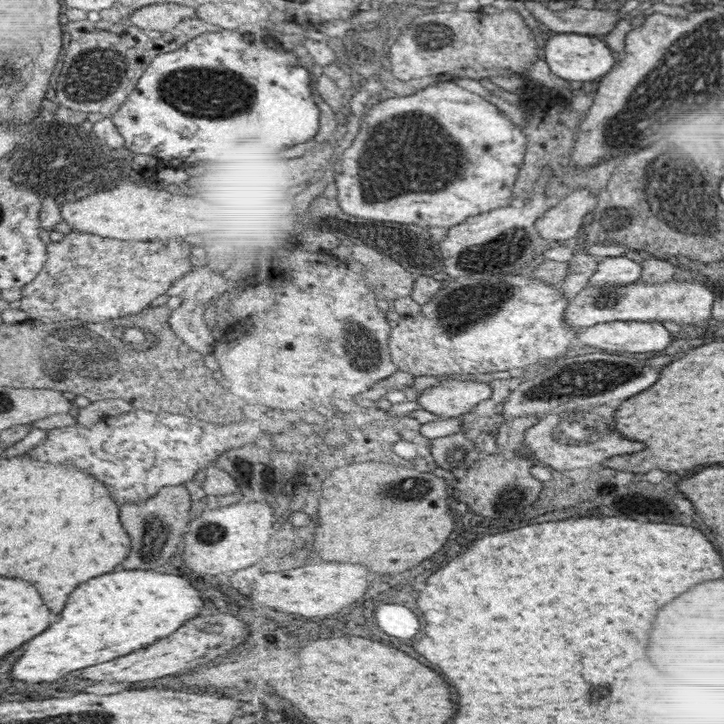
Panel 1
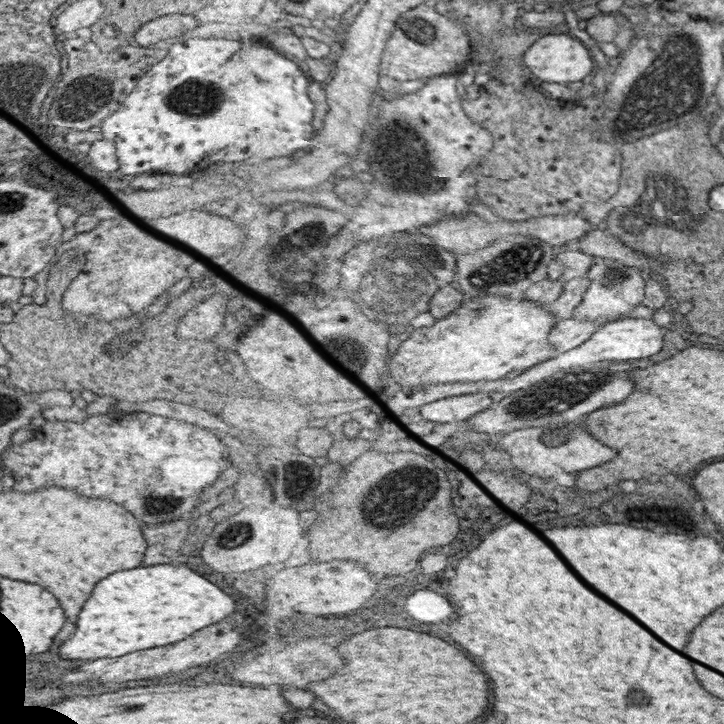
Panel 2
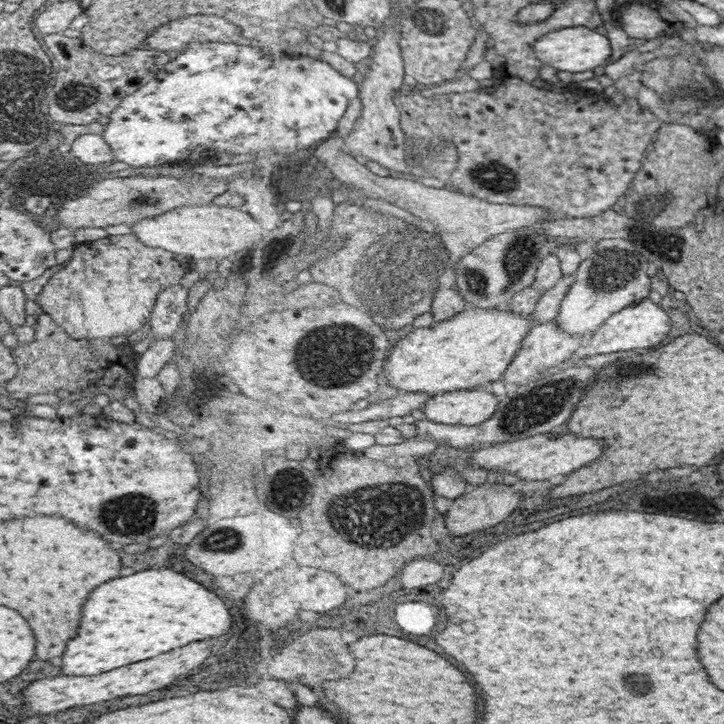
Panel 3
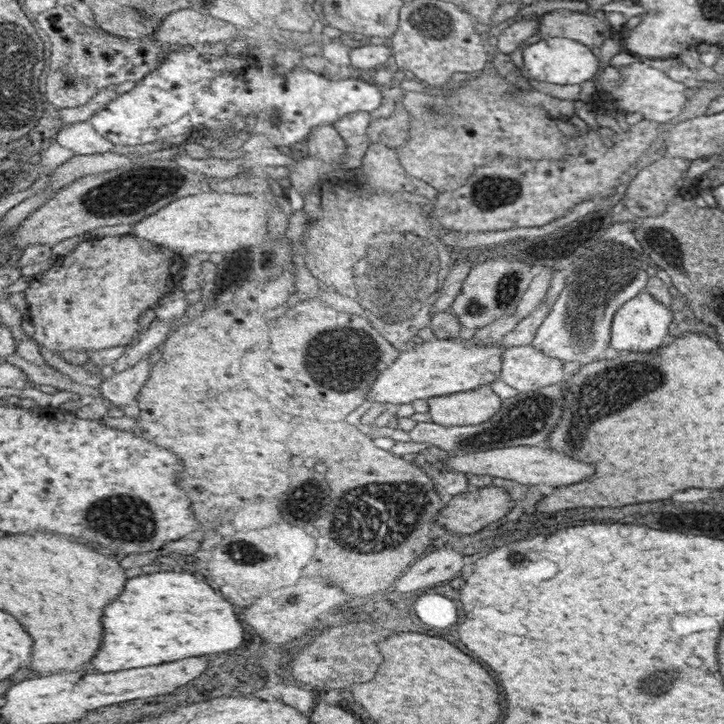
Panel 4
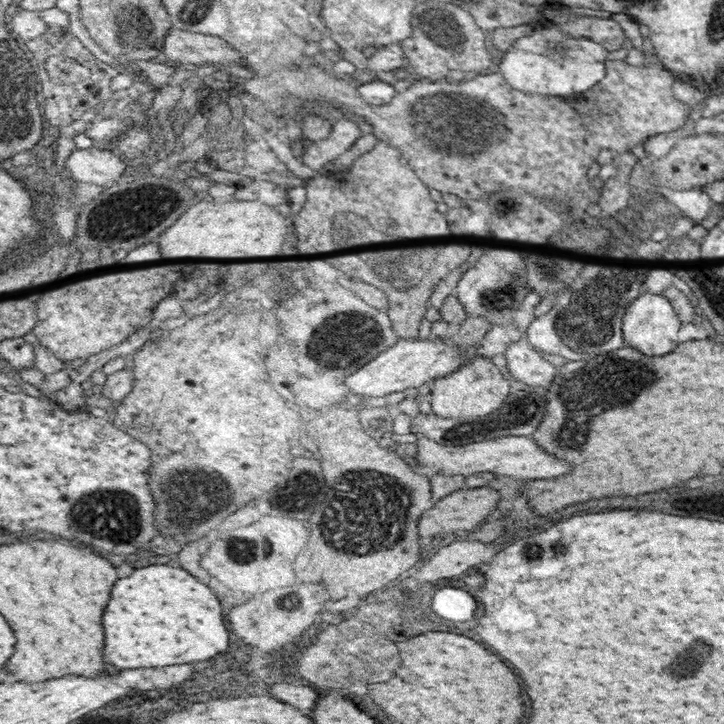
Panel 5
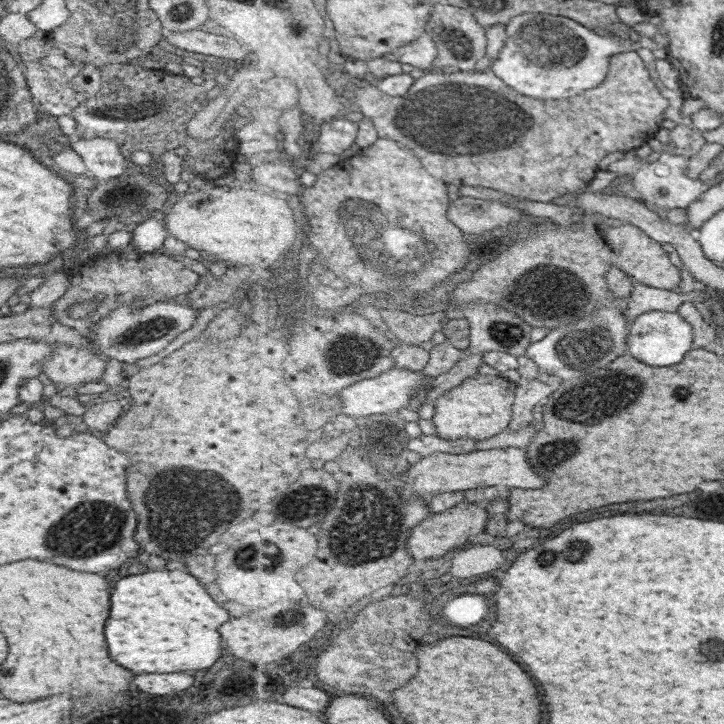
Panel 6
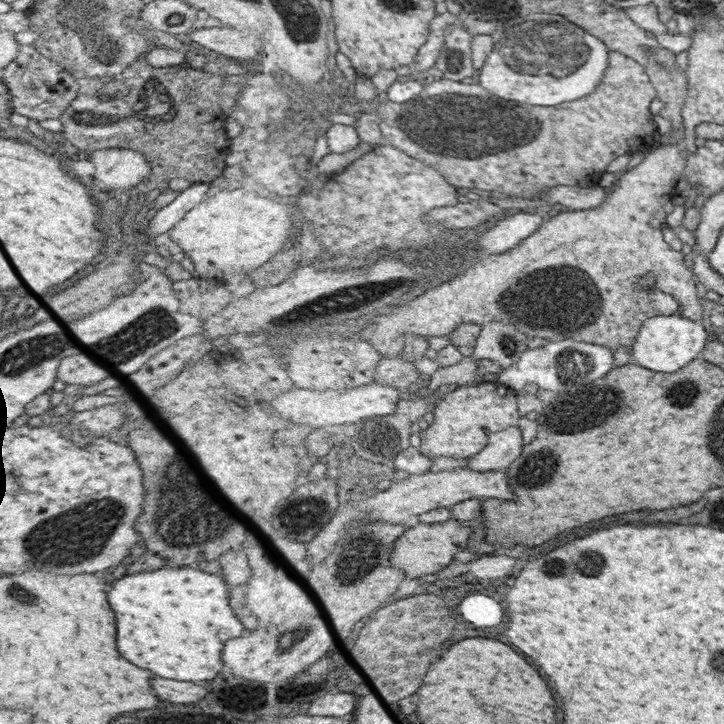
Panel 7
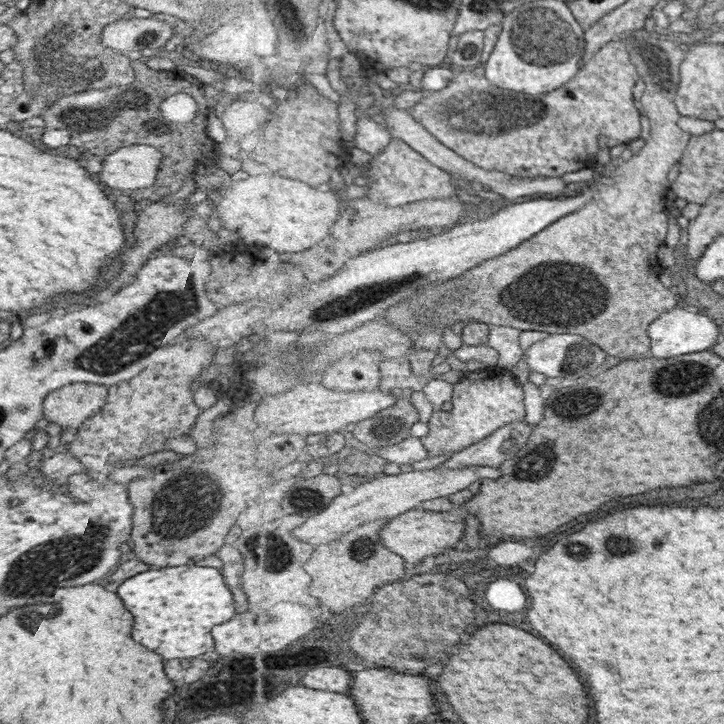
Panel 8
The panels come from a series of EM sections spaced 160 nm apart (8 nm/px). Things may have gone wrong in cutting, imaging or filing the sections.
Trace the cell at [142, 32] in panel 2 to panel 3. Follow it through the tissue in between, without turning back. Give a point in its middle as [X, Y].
[175, 37]

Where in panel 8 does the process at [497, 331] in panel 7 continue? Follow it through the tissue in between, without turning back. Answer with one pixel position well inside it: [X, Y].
[506, 339]

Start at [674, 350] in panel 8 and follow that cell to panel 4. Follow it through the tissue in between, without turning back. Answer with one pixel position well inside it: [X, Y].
[643, 323]

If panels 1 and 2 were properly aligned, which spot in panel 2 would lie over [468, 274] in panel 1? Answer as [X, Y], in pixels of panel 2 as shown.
[481, 278]

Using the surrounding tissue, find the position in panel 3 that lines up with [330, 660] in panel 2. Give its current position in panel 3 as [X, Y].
[318, 657]

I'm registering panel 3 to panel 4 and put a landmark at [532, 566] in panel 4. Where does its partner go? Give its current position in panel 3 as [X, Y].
[529, 567]

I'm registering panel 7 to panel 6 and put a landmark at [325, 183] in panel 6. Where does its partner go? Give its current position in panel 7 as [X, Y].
[312, 185]

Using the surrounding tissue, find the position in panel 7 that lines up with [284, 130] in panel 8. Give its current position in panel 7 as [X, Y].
[274, 140]

